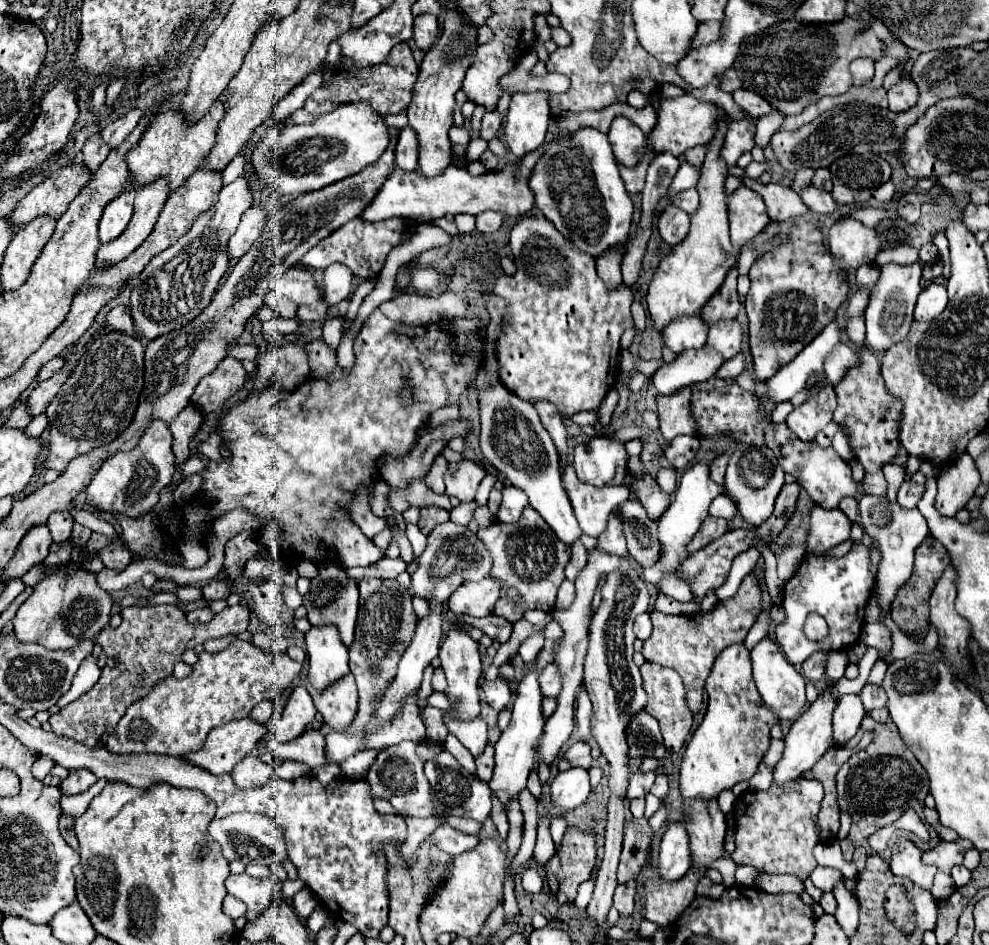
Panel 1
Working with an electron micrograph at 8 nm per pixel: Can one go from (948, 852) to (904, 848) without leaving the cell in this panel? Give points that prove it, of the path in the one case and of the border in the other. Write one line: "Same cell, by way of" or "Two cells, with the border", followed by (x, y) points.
Two cells, with the border (923, 852), (923, 862), (928, 865), (935, 865), (935, 868), (938, 868), (939, 870)

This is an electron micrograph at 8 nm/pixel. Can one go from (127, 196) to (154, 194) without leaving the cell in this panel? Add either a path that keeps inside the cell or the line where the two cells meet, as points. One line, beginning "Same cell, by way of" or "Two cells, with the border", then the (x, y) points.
Two cells, with the border (101, 244), (114, 241), (127, 229), (133, 215), (135, 190)

